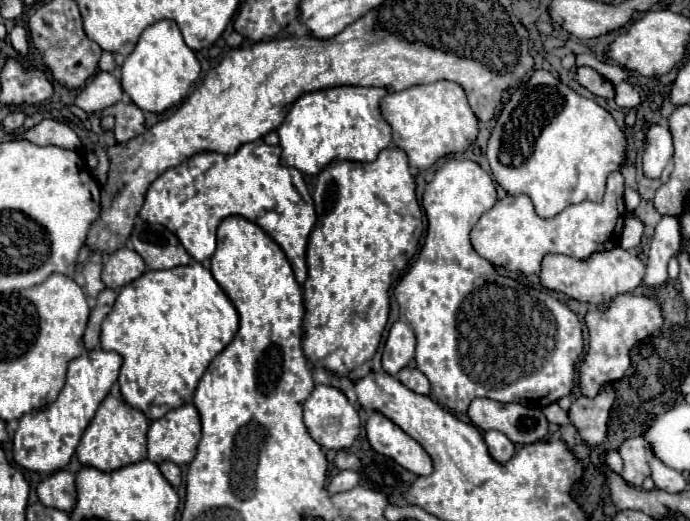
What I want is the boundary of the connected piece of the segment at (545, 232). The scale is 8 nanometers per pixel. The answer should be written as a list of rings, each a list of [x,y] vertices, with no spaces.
[[[613,171],[607,177],[607,191],[601,203],[583,201],[579,205],[569,205],[565,211],[551,219],[543,219],[535,213],[529,195],[507,195],[477,221],[471,231],[471,243],[475,251],[493,265],[501,265],[507,271],[521,271],[525,275],[539,273],[545,255],[563,253],[573,259],[585,259],[591,253],[619,245],[625,221],[623,191],[625,179],[621,171]]]

